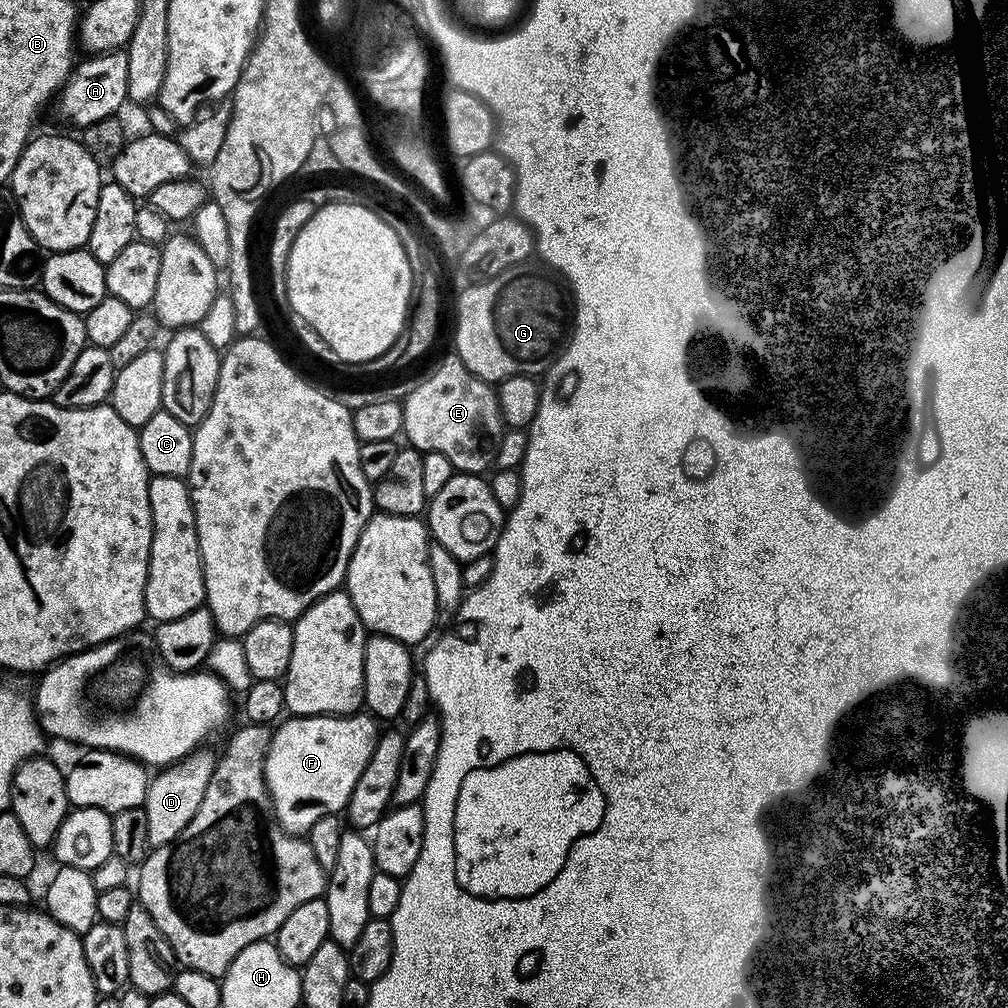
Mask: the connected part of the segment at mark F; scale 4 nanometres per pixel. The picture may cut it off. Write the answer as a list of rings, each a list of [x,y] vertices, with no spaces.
[[[368,714],[292,716],[273,731],[264,777],[272,809],[286,831],[306,834],[318,818],[345,811],[351,791],[375,748],[378,737],[375,723]]]

